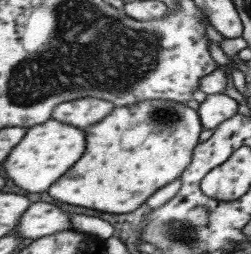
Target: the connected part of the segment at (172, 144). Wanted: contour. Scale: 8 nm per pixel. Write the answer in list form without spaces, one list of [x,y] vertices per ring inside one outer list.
[[[166,99],[138,101],[114,107],[98,125],[83,128],[86,149],[82,157],[47,189],[52,199],[68,205],[96,209],[104,213],[130,213],[146,195],[174,181],[190,163],[198,134],[203,130],[198,114],[186,106]]]

